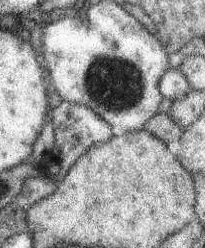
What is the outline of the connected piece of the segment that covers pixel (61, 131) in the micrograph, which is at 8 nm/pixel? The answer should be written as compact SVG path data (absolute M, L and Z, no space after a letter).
M62 100L60 105L52 108L50 115L54 129L54 145L43 161L44 173L57 181L68 173L70 167L90 146L104 143L114 135L107 121L104 121L93 109L82 104Z

